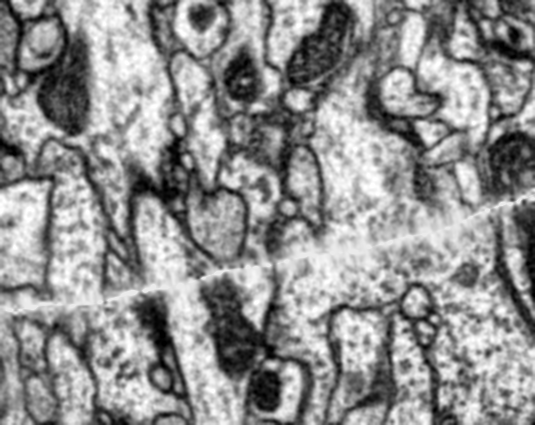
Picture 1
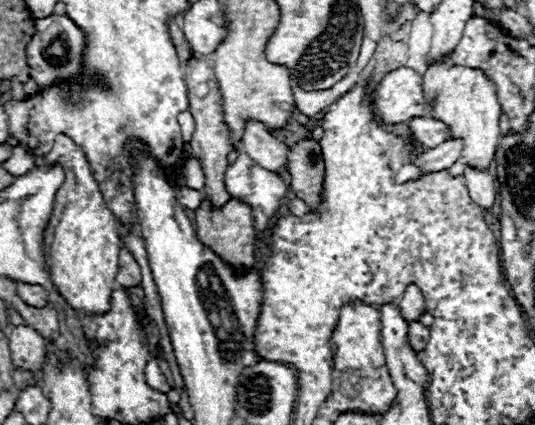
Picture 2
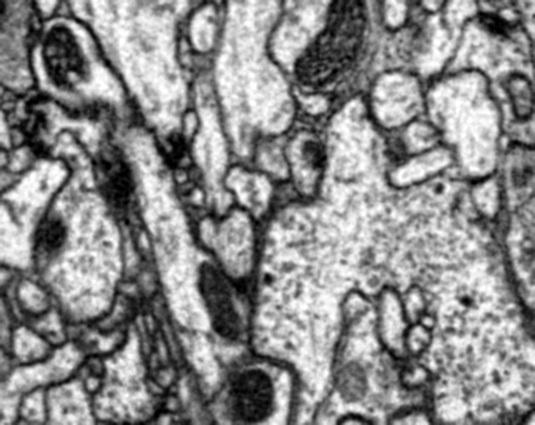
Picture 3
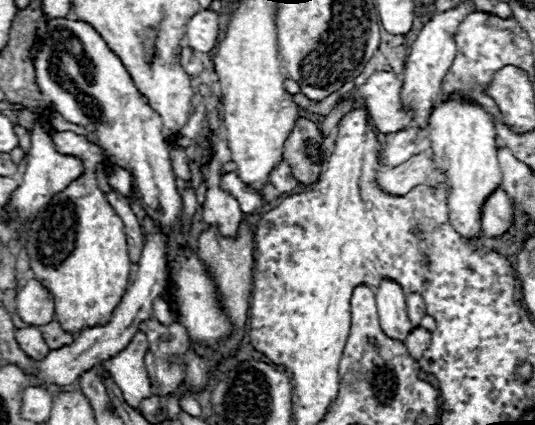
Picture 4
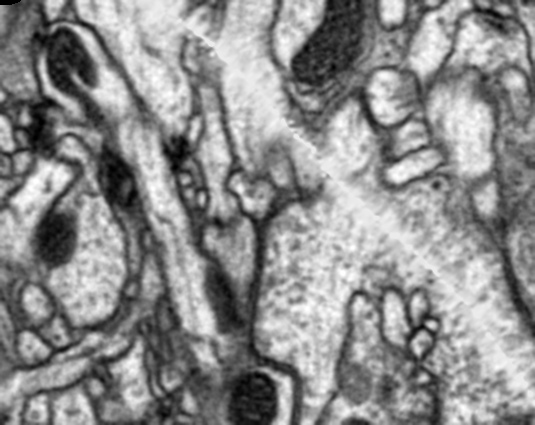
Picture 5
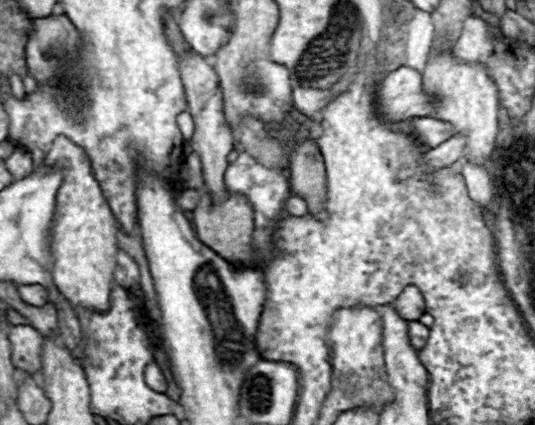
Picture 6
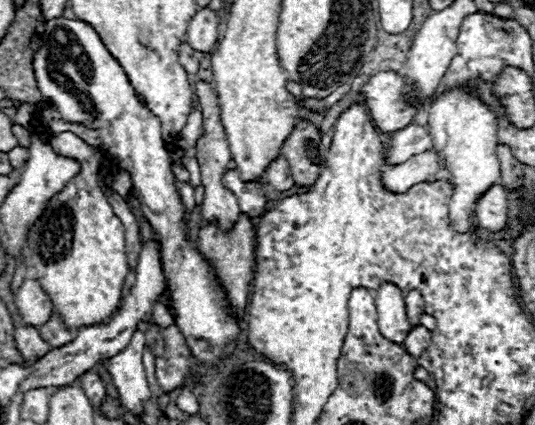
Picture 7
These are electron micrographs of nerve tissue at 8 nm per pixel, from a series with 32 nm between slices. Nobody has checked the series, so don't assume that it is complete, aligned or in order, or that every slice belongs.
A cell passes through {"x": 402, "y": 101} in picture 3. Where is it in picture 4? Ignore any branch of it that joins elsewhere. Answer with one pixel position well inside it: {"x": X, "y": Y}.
{"x": 382, "y": 93}

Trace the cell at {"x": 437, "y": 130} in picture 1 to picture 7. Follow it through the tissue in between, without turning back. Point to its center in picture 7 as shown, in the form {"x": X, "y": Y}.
{"x": 415, "y": 139}

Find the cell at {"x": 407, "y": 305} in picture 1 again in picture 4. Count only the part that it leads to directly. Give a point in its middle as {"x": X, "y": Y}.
{"x": 415, "y": 304}

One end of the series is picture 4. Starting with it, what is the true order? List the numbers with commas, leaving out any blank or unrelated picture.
4, 7, 5, 3, 2, 6, 1

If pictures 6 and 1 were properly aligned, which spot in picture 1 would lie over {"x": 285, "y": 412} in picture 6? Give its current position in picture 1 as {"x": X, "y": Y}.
{"x": 292, "y": 411}

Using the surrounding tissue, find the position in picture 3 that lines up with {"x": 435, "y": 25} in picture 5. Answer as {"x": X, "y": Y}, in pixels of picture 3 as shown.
{"x": 438, "y": 28}

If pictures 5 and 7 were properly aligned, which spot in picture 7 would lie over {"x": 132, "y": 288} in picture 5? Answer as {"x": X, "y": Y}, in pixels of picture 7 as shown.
{"x": 129, "y": 285}

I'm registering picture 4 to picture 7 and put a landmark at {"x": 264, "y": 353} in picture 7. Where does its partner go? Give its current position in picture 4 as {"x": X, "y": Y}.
{"x": 264, "y": 353}

